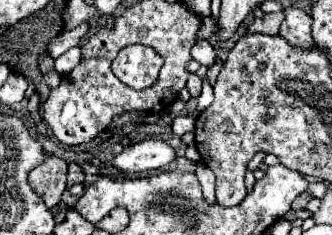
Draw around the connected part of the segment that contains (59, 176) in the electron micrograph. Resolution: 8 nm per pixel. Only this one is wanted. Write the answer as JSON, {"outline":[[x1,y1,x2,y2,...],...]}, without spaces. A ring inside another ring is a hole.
{"outline":[[50,154,38,168,30,172,30,186,42,196,48,208,54,208,66,190,66,170,68,164,62,158]]}

